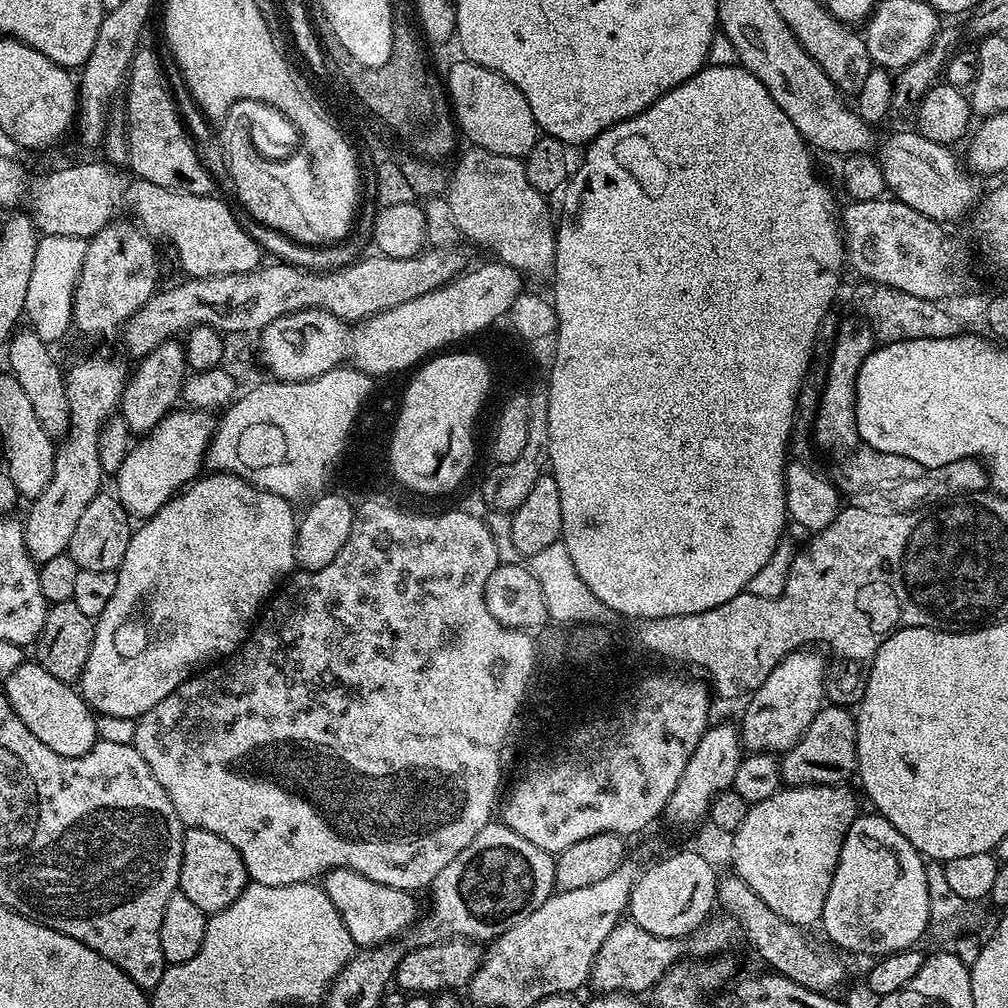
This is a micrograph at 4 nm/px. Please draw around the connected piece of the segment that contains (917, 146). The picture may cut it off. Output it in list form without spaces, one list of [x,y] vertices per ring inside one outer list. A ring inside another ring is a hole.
[[[915,130],[896,133],[878,151],[887,191],[906,206],[918,210],[918,214],[926,214],[926,218],[937,222],[958,220],[967,212],[969,215],[982,199],[981,181],[952,151],[949,145],[930,142],[930,138]]]

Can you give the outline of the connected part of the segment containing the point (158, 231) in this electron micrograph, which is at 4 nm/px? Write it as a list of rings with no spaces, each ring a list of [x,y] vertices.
[[[76,164],[73,168],[60,168],[57,172],[42,177],[36,184],[36,193],[32,196],[32,208],[30,207],[36,231],[45,236],[91,238],[97,236],[113,220],[127,214],[153,241],[165,240],[176,251],[176,260],[188,271],[185,273],[189,277],[242,274],[261,267],[262,249],[254,242],[254,238],[250,238],[250,234],[246,234],[246,230],[242,230],[240,216],[232,213],[227,202],[219,200],[216,194],[199,196],[189,192],[171,192],[162,186],[154,186],[154,182],[146,182],[128,174],[123,176],[122,173],[107,168],[112,166],[104,164]]]

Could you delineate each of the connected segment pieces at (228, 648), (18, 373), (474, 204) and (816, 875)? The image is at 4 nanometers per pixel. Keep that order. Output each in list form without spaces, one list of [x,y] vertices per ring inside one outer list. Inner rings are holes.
[[[213,471],[208,475],[212,476],[204,474],[193,480],[187,488],[177,492],[170,502],[166,502],[162,510],[147,517],[141,523],[144,524],[141,528],[139,525],[133,531],[130,546],[126,546],[126,558],[122,558],[119,568],[115,571],[118,578],[118,590],[114,598],[110,598],[106,610],[102,610],[102,614],[95,617],[94,646],[90,646],[90,658],[86,658],[86,666],[78,681],[78,691],[93,713],[127,720],[136,720],[145,716],[151,708],[158,706],[158,702],[162,702],[162,698],[166,698],[166,694],[170,694],[183,680],[193,675],[197,666],[207,665],[217,658],[231,656],[237,651],[240,645],[248,639],[250,629],[258,613],[265,607],[266,601],[277,591],[281,582],[287,581],[293,575],[296,568],[296,526],[298,523],[297,513],[292,513],[293,505],[283,500],[278,494],[263,492],[262,489],[255,488],[253,484],[243,480],[242,477],[229,472]]]
[[[28,326],[13,331],[6,345],[8,364],[12,367],[9,368],[10,375],[18,382],[18,386],[22,386],[22,390],[26,390],[26,394],[30,394],[30,403],[34,405],[34,414],[38,414],[38,422],[42,422],[49,436],[59,438],[67,433],[70,426],[70,402],[64,389],[65,369],[62,364],[60,368],[48,348],[51,348],[49,341],[38,338],[38,334]]]
[[[472,146],[460,156],[456,169],[451,169],[448,177],[448,212],[452,215],[454,223],[460,227],[460,232],[468,240],[481,244],[493,252],[499,263],[510,266],[520,273],[521,277],[544,276],[555,269],[556,266],[556,228],[554,216],[548,213],[548,204],[545,193],[534,190],[530,186],[530,178],[526,178],[524,162],[518,156],[503,156],[487,152]]]
[[[798,784],[781,787],[780,791],[775,792],[770,798],[766,798],[766,802],[751,805],[742,826],[738,826],[738,830],[731,833],[732,864],[736,867],[733,868],[735,875],[740,876],[742,882],[746,882],[746,886],[750,886],[750,890],[754,890],[754,894],[758,894],[758,898],[762,898],[762,902],[766,902],[766,906],[770,906],[770,910],[774,910],[774,914],[778,914],[778,918],[786,918],[786,922],[801,926],[809,926],[808,924],[812,923],[815,925],[823,914],[823,903],[826,902],[831,879],[834,878],[835,867],[838,866],[839,850],[842,848],[843,839],[846,838],[846,832],[857,815],[856,796],[844,784]]]

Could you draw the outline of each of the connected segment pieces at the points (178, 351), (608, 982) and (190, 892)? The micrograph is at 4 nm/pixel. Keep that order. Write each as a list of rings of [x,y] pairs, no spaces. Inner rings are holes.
[[[175,339],[164,340],[156,349],[141,357],[136,366],[136,369],[131,369],[128,383],[124,386],[118,412],[123,416],[128,431],[139,438],[152,432],[154,426],[158,426],[158,422],[177,407],[186,379],[184,349]]]
[[[621,922],[614,930],[610,930],[606,942],[602,942],[602,950],[598,950],[594,958],[590,977],[591,987],[596,987],[597,993],[647,993],[685,955],[682,945],[680,940],[655,936],[650,934],[650,930],[642,930],[634,923]]]
[[[188,828],[185,831],[179,891],[184,892],[186,898],[198,906],[198,910],[205,914],[222,911],[237,900],[249,883],[246,866],[230,842],[201,828]]]

